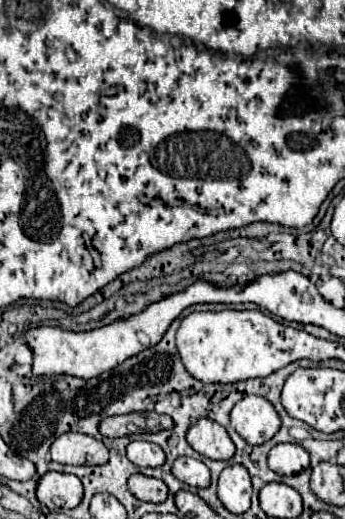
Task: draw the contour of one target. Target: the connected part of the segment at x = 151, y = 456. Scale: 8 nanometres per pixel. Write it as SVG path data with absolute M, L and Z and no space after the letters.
M132 441L128 445L128 459L138 467L160 467L164 463L164 451L156 443Z

